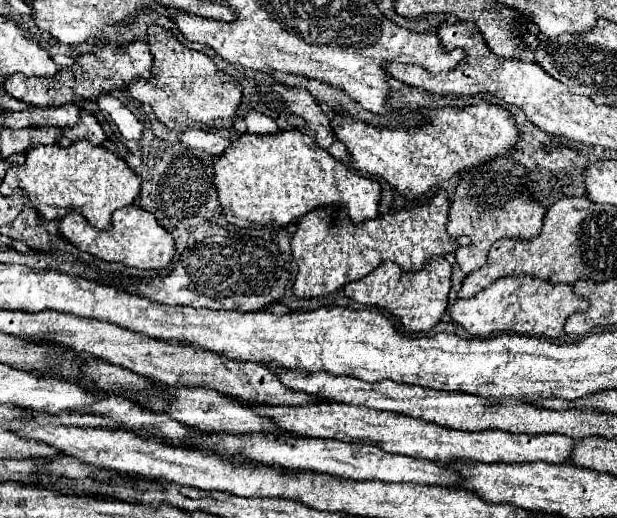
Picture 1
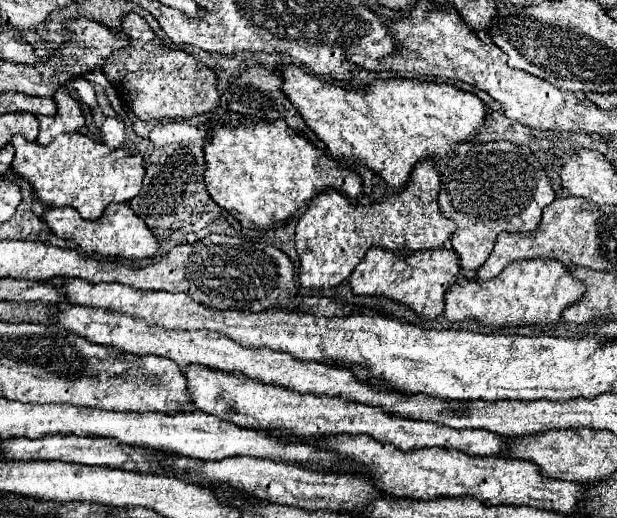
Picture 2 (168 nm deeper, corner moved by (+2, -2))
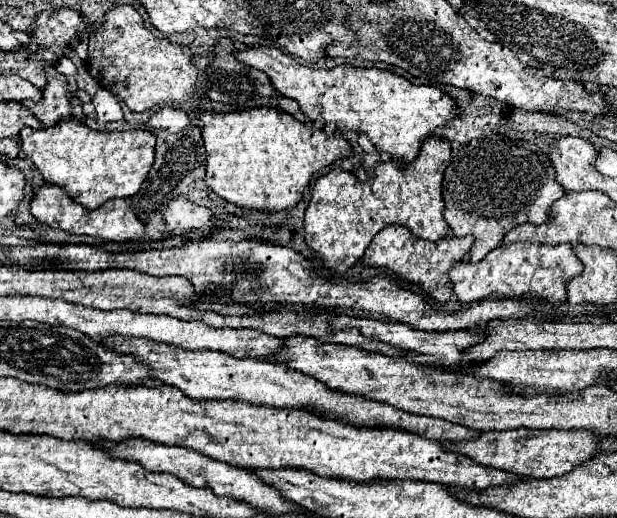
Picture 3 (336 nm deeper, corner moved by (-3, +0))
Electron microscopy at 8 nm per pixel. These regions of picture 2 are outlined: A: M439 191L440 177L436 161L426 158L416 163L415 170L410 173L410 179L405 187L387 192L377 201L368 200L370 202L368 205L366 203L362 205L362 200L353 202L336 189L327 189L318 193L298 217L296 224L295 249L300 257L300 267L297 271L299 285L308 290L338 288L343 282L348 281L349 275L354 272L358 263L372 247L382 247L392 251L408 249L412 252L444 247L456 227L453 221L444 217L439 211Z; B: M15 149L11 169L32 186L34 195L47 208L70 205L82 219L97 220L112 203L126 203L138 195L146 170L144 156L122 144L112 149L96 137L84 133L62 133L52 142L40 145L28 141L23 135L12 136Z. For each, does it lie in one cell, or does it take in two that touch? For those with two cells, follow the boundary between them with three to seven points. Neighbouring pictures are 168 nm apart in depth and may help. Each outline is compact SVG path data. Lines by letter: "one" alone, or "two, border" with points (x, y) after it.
A: one
B: one

